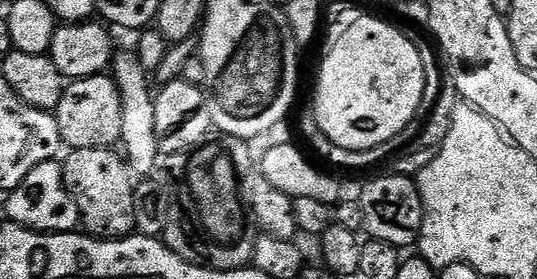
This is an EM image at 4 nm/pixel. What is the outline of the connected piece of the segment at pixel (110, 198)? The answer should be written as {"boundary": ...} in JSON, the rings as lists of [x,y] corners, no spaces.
{"boundary":[[[79,148],[69,150],[64,155],[61,171],[65,177],[65,187],[79,208],[80,225],[92,237],[112,240],[128,238],[134,233],[135,196],[133,187],[135,178],[126,159],[116,149]]]}

